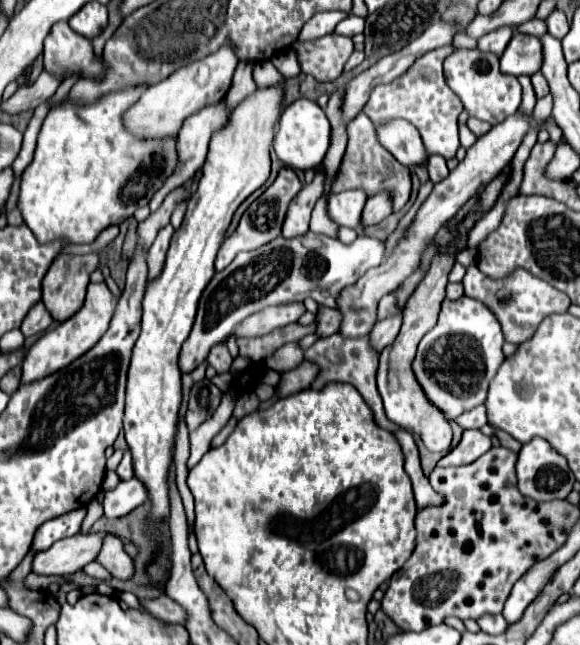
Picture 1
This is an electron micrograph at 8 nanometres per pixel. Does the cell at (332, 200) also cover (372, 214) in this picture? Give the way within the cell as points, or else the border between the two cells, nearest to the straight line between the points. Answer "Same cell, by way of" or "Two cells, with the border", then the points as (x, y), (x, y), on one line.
Two cells, with the border (364, 231), (359, 227), (359, 217), (362, 215), (362, 210), (366, 205), (367, 199)

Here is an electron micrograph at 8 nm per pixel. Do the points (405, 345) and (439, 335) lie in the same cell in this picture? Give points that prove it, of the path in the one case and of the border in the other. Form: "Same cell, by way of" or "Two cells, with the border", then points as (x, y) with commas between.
Two cells, with the border (445, 298), (441, 305), (437, 324), (420, 340), (414, 361), (412, 362), (414, 376), (426, 396)

